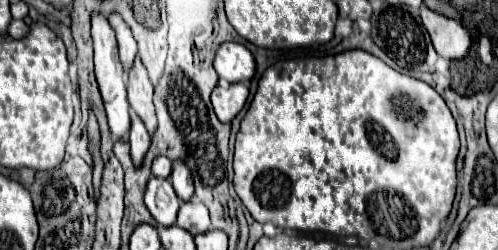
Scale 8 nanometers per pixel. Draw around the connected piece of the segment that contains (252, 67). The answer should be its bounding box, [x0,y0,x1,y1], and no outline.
[214,42,256,82]

